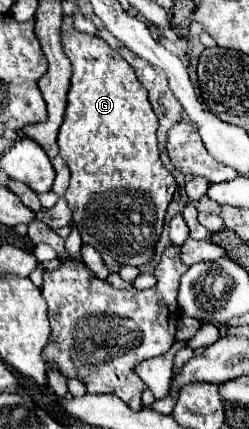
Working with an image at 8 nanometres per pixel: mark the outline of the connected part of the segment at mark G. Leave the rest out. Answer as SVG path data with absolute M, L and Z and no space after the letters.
M66 16L62 24L62 46L72 62L72 86L68 92L64 122L58 130L58 146L60 156L70 168L66 200L74 214L74 224L80 230L82 244L100 252L108 272L118 272L124 264L138 268L154 258L154 248L164 228L164 214L176 190L172 174L160 162L156 144L158 118L148 102L146 88L142 88L134 70L118 54L118 50L112 50L98 36L74 30L70 16Z

